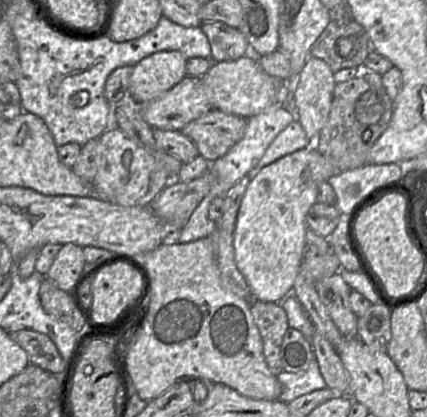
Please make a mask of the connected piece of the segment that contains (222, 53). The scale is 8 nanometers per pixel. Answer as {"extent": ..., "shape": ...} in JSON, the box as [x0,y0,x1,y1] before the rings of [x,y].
{"extent":[200,22,250,62],"shape":[[[203,22],[200,25],[211,46],[213,62],[234,61],[250,51],[249,43],[243,33],[223,22]]]}

